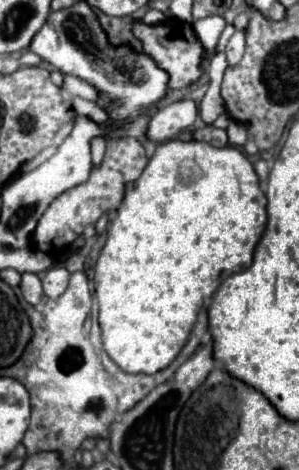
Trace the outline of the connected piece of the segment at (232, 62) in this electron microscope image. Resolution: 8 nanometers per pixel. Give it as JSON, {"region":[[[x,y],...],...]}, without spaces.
{"region":[[[235,32],[227,46],[225,46],[225,56],[227,56],[227,66],[233,68],[241,62],[243,58],[243,52],[245,52],[245,32]]]}

